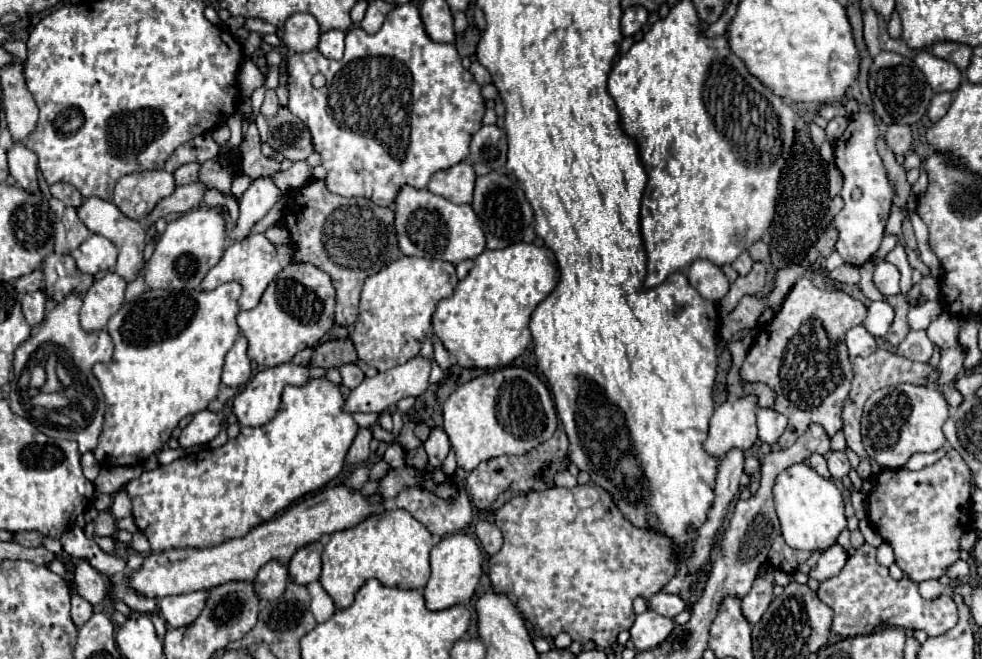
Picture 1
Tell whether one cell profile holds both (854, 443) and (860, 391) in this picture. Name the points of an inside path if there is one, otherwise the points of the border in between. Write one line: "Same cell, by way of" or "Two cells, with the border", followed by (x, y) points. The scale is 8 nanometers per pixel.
Same cell, by way of (856, 417)

